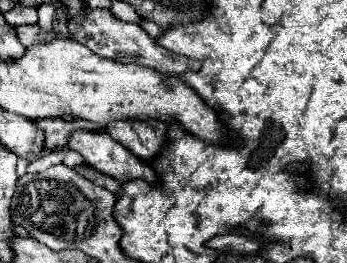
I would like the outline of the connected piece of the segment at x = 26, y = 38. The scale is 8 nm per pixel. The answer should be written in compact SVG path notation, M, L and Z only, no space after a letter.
M18 25L16 27L16 33L18 33L18 39L28 47L28 45L34 45L34 43L40 43L40 41L50 41L54 39L54 31L42 31L38 25Z

